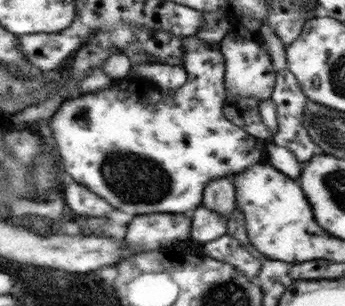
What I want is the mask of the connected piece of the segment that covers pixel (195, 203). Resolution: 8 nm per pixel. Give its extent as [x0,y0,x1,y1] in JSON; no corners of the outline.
[48,35,265,214]

